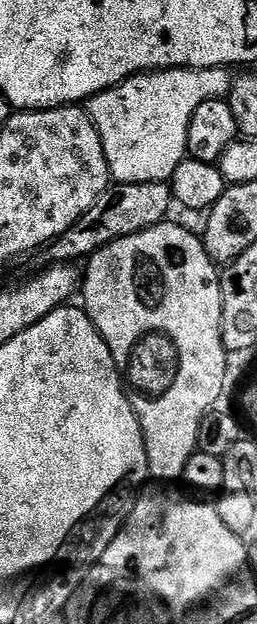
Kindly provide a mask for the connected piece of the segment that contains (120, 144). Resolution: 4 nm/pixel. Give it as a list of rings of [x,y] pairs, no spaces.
[[[228,68],[219,69],[159,69],[128,77],[123,83],[90,97],[87,112],[99,131],[103,143],[103,155],[107,159],[110,178],[123,184],[172,182],[175,167],[182,158],[173,153],[184,154],[187,131],[191,127],[191,115],[203,103],[228,98],[231,73]]]

